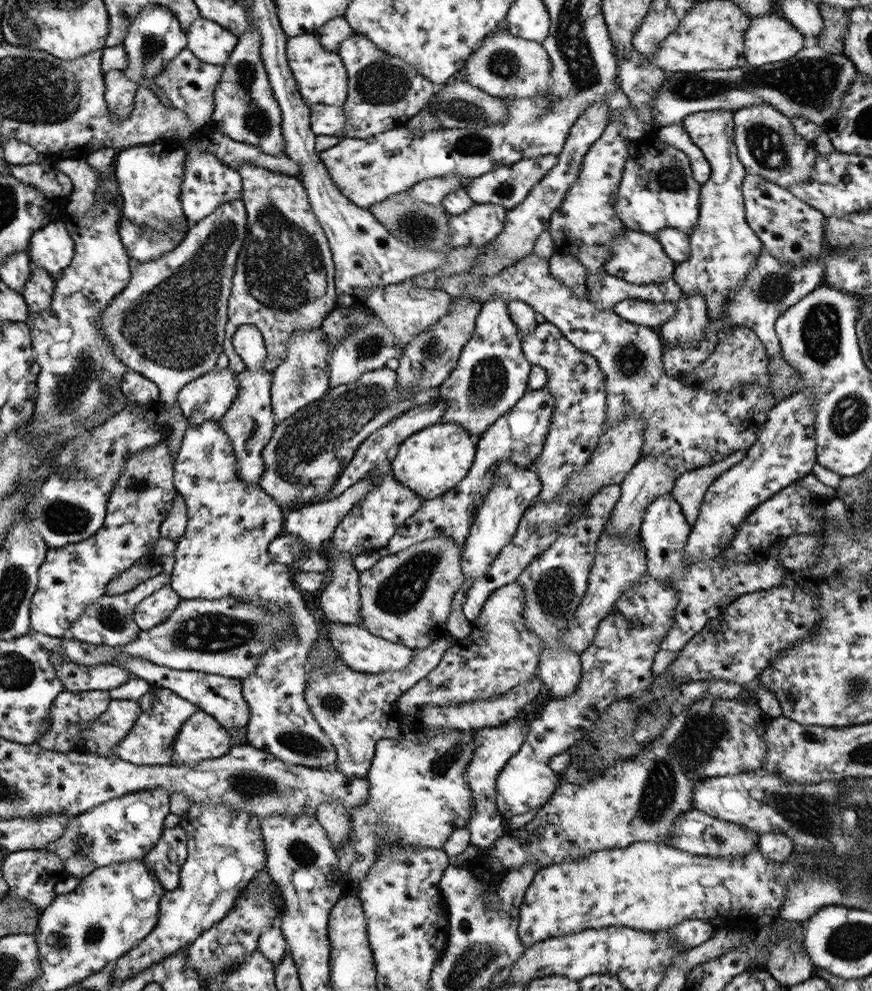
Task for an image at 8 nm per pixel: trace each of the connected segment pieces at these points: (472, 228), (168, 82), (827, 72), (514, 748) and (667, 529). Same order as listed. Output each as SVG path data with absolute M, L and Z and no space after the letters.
M475 203L466 212L449 214L451 240L446 250L459 246L486 245L503 231L506 215L505 208L490 203Z
M188 48L166 64L164 72L153 78L152 82L160 86L171 100L174 108L185 112L192 126L211 127L211 116L215 109L214 94L223 73L223 65L208 64L198 60Z
M818 45L802 47L788 60L762 66L751 66L747 62L738 68L721 71L669 72L665 81L654 93L654 127L681 123L696 112L712 110L740 110L752 104L771 104L787 117L799 116L804 122L818 126L829 125L840 109L846 88L856 78L855 64L847 56L827 53Z
M525 711L519 712L517 716L513 716L504 724L496 726L487 726L473 732L475 734L475 753L466 768L466 782L472 791L472 815L466 828L470 832L470 842L478 848L486 848L493 846L496 840L500 840L506 833L502 827L504 820L499 814L496 806L496 782L498 774L504 768L511 756L514 756L522 746L525 739L527 724L530 722L531 717L527 717Z
M669 491L648 505L639 532L646 551L648 575L661 580L662 583L672 585L679 594L672 628L669 628L660 645L662 650L672 650L672 652L681 651L711 618L722 613L740 595L778 587L785 580L787 572L776 557L770 556L756 564L742 564L731 560L726 562L724 567L719 567L714 560L709 559L699 560L690 567L683 559L690 531L691 526L682 514L680 503L673 499Z

